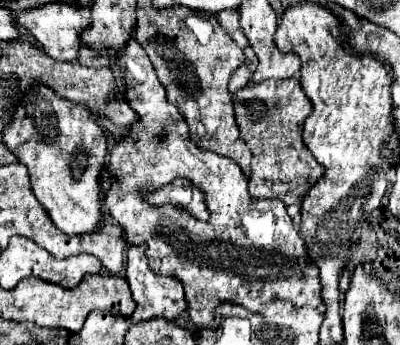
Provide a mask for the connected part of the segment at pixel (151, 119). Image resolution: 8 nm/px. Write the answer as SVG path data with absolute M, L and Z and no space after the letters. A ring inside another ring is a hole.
M130 39L118 55L118 61L126 71L130 107L140 119L130 125L122 141L110 151L108 171L114 181L106 191L104 209L108 209L124 229L126 243L148 245L146 257L152 271L182 283L188 303L186 313L198 327L210 325L214 309L222 301L244 305L254 313L272 299L292 301L296 307L318 307L322 303L322 285L316 269L308 269L310 261L304 241L294 229L286 205L276 199L256 203L248 195L248 179L232 159L198 149L192 143L188 123L184 123L180 111L168 103L164 85L158 81L138 41ZM178 177L188 179L204 193L210 221L196 221L176 205L156 207L146 203L150 191L158 191ZM172 219L176 219L176 227L172 227Z

